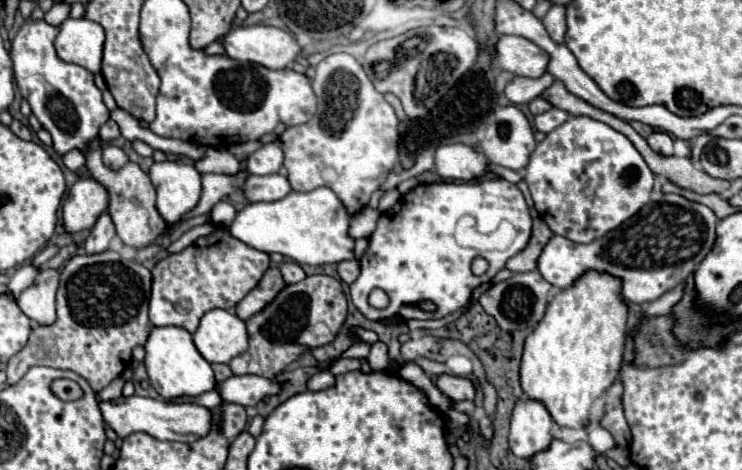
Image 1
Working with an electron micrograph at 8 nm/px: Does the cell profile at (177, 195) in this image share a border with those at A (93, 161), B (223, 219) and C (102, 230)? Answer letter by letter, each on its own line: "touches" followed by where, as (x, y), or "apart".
A: touches (155, 200)
B: apart
C: apart

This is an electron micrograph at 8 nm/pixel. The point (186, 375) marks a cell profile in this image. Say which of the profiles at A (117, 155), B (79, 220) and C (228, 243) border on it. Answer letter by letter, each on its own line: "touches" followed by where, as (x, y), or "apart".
A: apart
B: apart
C: touches (173, 325)

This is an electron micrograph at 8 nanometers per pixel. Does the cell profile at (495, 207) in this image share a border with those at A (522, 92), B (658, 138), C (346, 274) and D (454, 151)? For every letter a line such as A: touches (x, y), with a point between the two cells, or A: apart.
A: apart
B: apart
C: touches (358, 274)
D: touches (460, 180)

